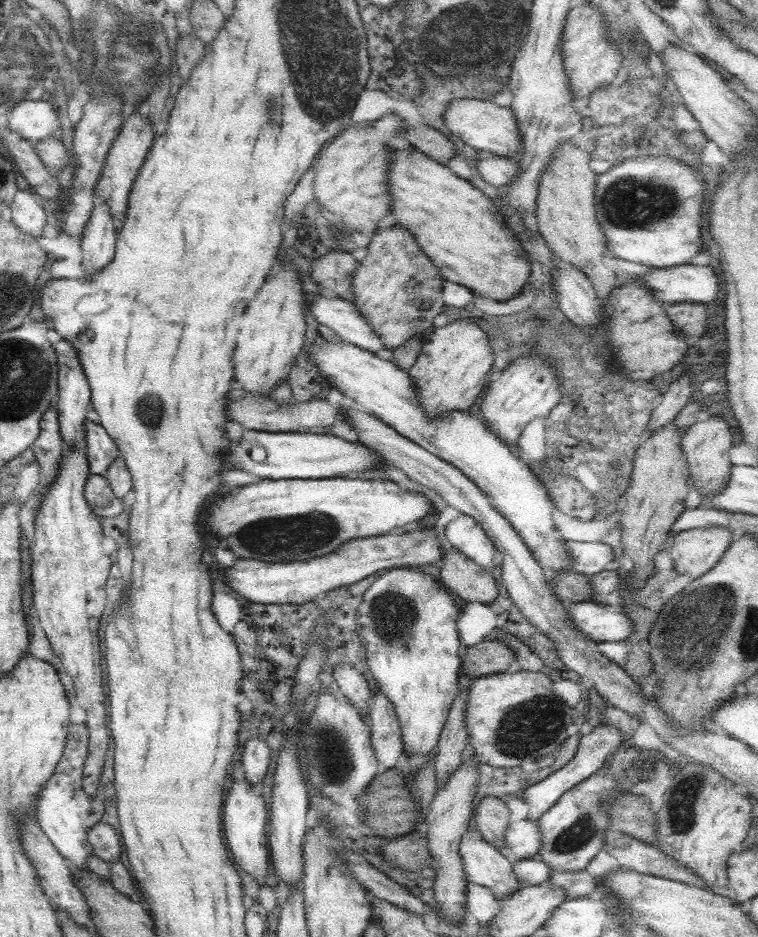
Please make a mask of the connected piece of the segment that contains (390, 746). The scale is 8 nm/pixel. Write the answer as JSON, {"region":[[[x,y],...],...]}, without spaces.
{"region":[[[378,690],[369,703],[371,711],[366,715],[375,760],[385,768],[393,768],[403,752],[399,725],[392,704]]]}

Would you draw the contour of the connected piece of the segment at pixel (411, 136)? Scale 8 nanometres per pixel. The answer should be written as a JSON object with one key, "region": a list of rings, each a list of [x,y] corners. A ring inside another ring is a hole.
{"region":[[[405,125],[400,136],[403,137],[414,150],[394,150],[390,152],[391,164],[389,164],[388,167],[386,186],[388,186],[387,194],[390,200],[390,212],[395,216],[395,225],[402,226],[407,232],[410,232],[411,238],[415,239],[419,250],[431,261],[431,264],[435,265],[435,268],[437,268],[444,280],[455,282],[456,285],[465,286],[465,288],[469,288],[481,298],[507,301],[513,298],[513,296],[517,296],[519,289],[521,289],[525,283],[531,281],[528,258],[519,246],[518,237],[513,231],[506,228],[504,213],[496,206],[494,201],[491,201],[485,193],[475,188],[469,180],[457,177],[455,173],[451,173],[447,167],[443,166],[443,164],[447,163],[455,156],[455,153],[458,152],[457,147],[446,136],[443,136],[440,132],[437,132],[437,130],[427,125]]]}

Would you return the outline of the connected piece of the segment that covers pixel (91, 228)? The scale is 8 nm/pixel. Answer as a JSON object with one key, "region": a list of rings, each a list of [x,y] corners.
{"region":[[[95,198],[89,218],[80,235],[82,274],[89,276],[107,266],[114,255],[116,225],[100,198]]]}

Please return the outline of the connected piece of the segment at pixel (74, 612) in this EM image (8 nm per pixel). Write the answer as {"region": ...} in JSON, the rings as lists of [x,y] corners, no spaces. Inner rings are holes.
{"region":[[[47,407],[41,415],[39,422],[39,434],[35,441],[28,447],[33,451],[33,464],[39,467],[39,478],[35,489],[31,492],[27,502],[22,507],[33,515],[33,547],[31,552],[31,563],[29,567],[29,584],[31,584],[31,600],[36,620],[39,620],[39,628],[43,630],[45,638],[49,642],[51,650],[59,658],[63,670],[71,677],[75,702],[85,712],[84,725],[88,733],[87,756],[82,766],[81,786],[87,796],[93,796],[98,786],[99,771],[104,763],[105,751],[109,742],[109,731],[107,731],[107,720],[105,719],[105,692],[101,682],[101,652],[100,638],[101,623],[104,616],[105,591],[104,584],[108,578],[111,559],[101,551],[100,520],[85,503],[83,487],[88,477],[88,462],[86,456],[79,451],[75,445],[70,446],[63,453],[63,442],[59,436],[56,410]]]}

